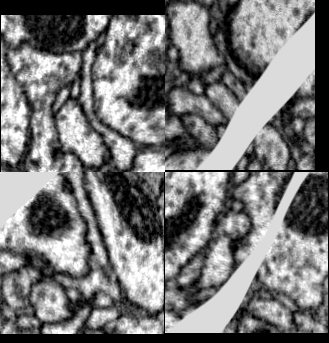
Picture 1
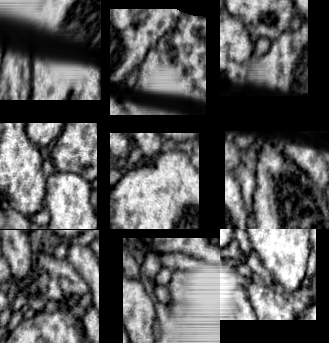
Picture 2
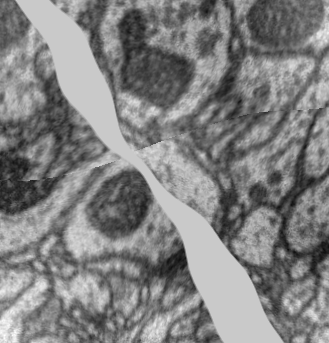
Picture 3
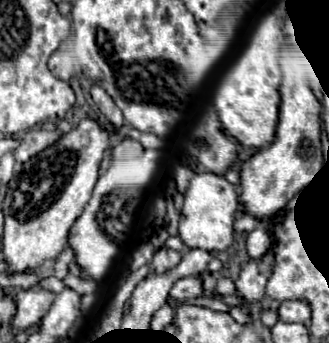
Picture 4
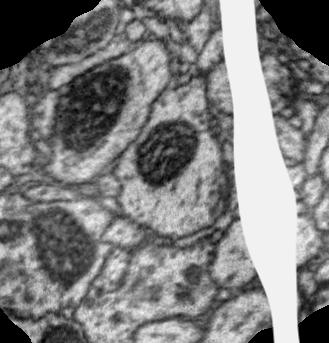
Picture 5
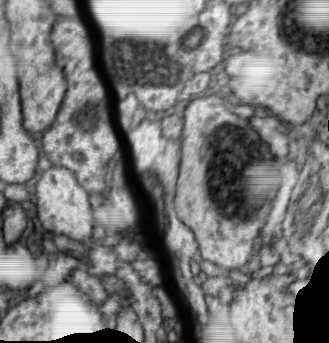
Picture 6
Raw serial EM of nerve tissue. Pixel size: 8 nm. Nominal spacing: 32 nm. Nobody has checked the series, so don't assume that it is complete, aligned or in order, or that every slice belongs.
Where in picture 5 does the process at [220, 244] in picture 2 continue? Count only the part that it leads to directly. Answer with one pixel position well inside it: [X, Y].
[175, 176]

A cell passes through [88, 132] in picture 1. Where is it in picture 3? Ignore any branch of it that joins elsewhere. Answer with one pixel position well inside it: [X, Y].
[260, 131]

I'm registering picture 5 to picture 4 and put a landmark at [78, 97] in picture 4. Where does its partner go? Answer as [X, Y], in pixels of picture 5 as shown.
[30, 176]

